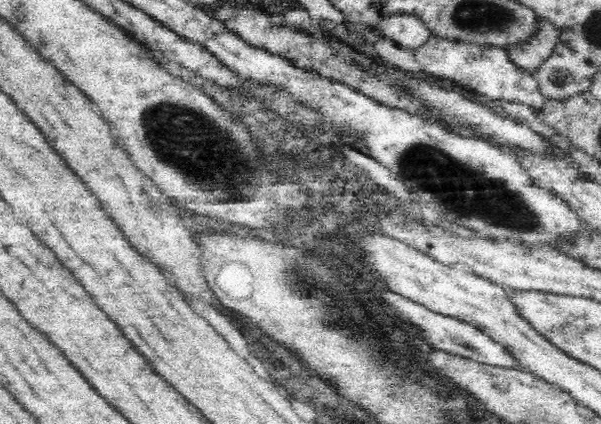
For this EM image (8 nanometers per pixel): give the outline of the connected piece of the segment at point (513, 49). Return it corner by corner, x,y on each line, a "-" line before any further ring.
537,17
536,31
528,41
516,42
507,47
508,59
515,66
534,75
537,68
555,52
561,42
561,29
549,19

